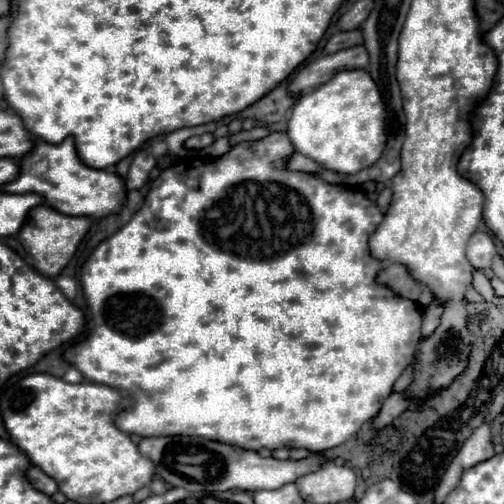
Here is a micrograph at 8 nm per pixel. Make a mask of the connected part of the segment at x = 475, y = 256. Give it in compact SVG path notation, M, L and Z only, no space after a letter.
M476 231L466 247L466 257L472 263L474 269L486 269L492 265L492 259L496 255L496 245L492 237L484 231Z

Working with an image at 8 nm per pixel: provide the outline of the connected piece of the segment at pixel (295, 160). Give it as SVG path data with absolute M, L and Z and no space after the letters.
M292 153L292 157L286 163L286 169L288 171L306 171L306 173L312 173L312 171L318 171L320 165L316 165L314 161L310 161L308 157L304 157L300 153Z

